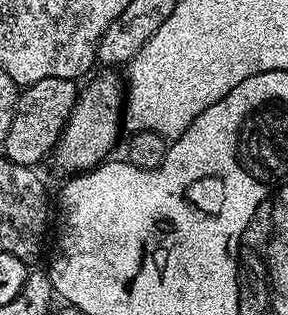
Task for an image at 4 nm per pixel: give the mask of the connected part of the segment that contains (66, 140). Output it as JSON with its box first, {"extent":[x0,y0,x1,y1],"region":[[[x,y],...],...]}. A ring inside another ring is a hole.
{"extent":[54,72,126,172],"region":[[[116,72],[100,74],[88,87],[79,91],[76,107],[68,117],[64,131],[54,149],[54,159],[67,172],[83,172],[100,165],[109,157],[112,145],[122,130],[122,115],[126,105],[126,86]]]}

